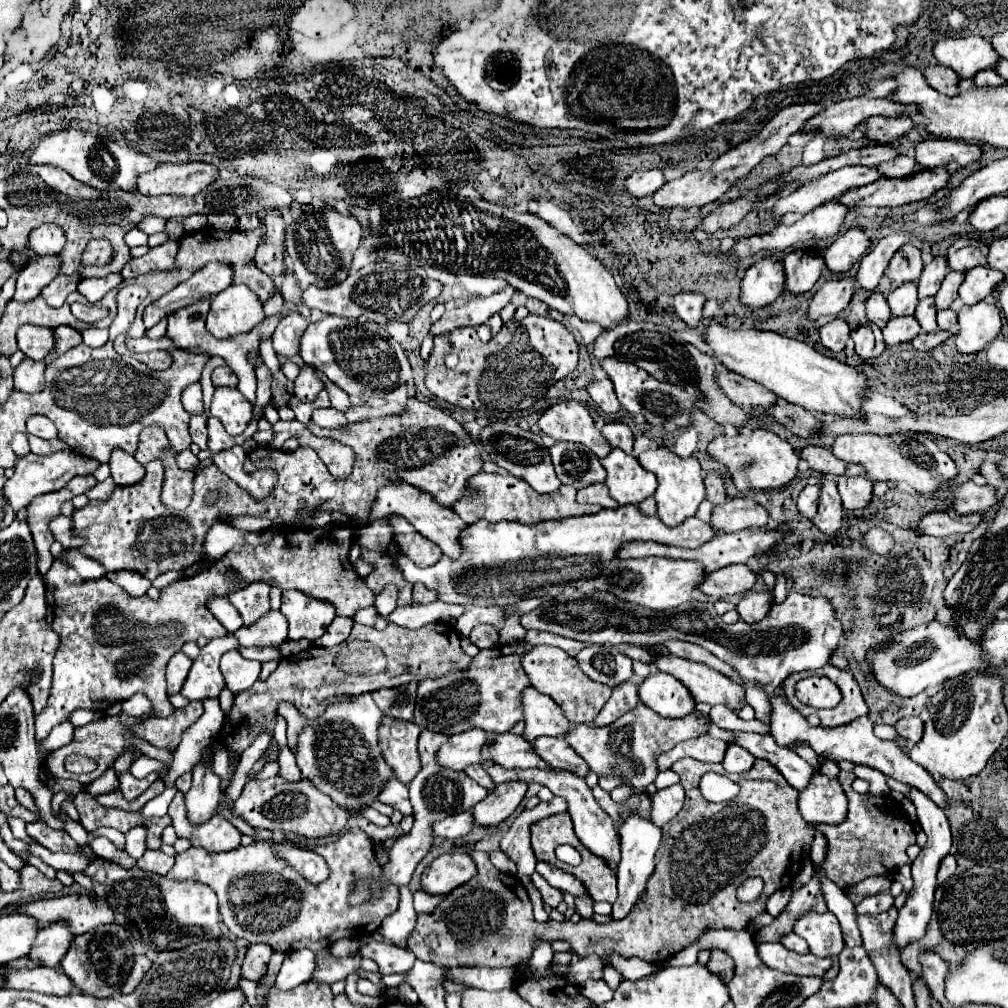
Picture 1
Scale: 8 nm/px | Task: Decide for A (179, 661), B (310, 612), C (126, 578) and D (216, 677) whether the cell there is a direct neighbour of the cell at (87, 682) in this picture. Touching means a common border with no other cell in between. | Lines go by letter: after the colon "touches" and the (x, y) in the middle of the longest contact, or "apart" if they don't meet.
A: touches (165, 671)
B: touches (313, 598)
C: touches (123, 588)
D: touches (217, 637)

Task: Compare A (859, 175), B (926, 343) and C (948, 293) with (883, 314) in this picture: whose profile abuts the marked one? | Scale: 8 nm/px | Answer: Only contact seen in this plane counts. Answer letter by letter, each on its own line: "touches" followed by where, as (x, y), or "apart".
A: apart
B: apart
C: apart

